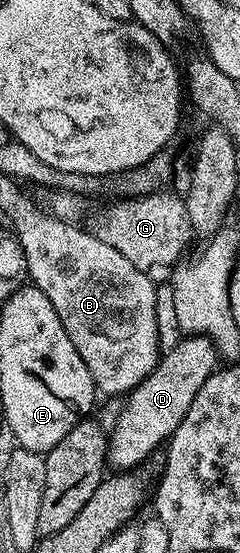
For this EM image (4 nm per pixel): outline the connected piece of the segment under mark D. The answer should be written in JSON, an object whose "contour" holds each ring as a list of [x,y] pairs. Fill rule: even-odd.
{"contour":[[[205,335],[181,337],[181,340],[162,354],[155,369],[132,391],[124,396],[125,404],[119,407],[117,419],[107,435],[107,463],[118,472],[128,472],[136,463],[152,453],[159,444],[164,444],[183,421],[195,393],[203,389],[203,381],[218,370],[217,347]]]}

